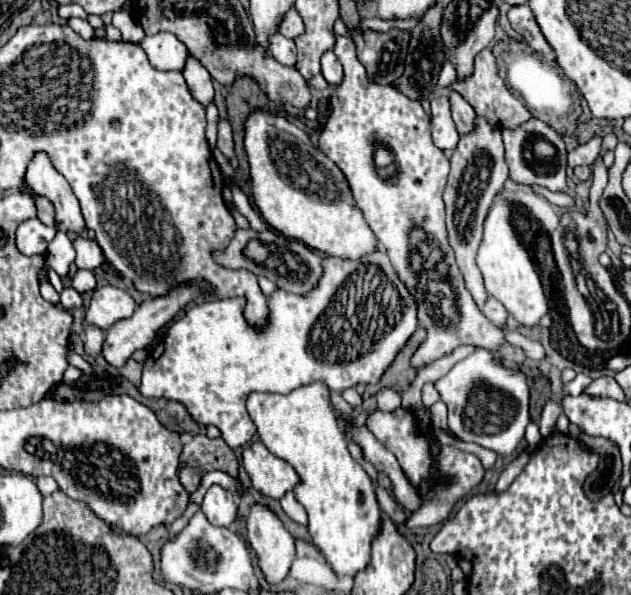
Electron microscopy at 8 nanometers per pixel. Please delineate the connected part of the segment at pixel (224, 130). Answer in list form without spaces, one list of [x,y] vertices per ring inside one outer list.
[[[220,118],[218,120],[218,148],[222,150],[222,154],[232,160],[234,158],[234,142],[232,142],[232,130],[230,130],[230,122]]]

